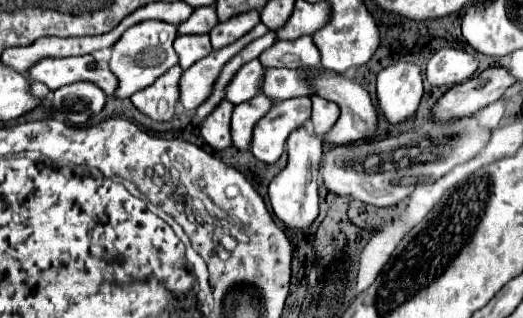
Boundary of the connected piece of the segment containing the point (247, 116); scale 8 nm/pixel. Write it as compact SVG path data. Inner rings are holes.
M255 95L255 99L249 99L247 103L239 103L233 109L231 117L231 139L237 149L247 149L251 143L251 131L255 123L269 111L273 101L265 95Z

